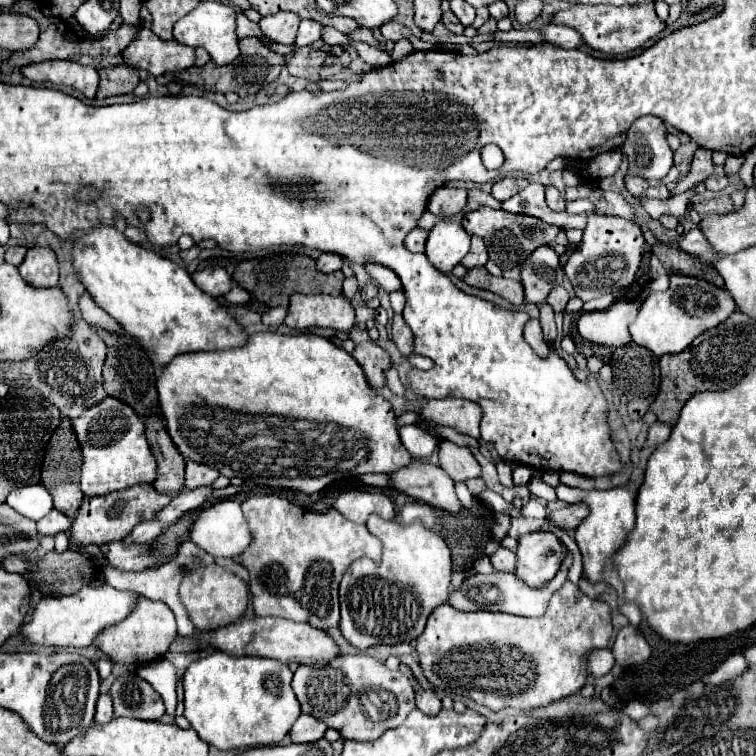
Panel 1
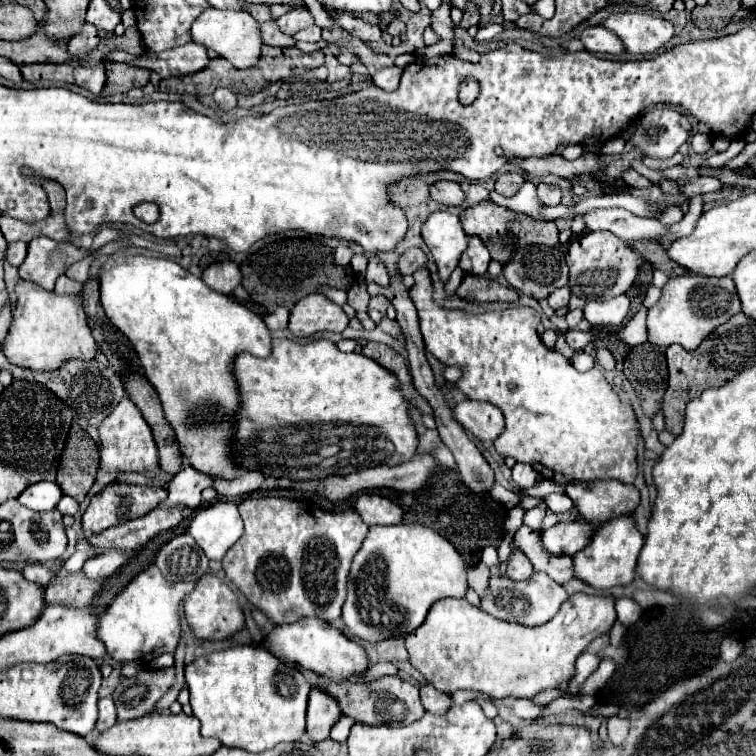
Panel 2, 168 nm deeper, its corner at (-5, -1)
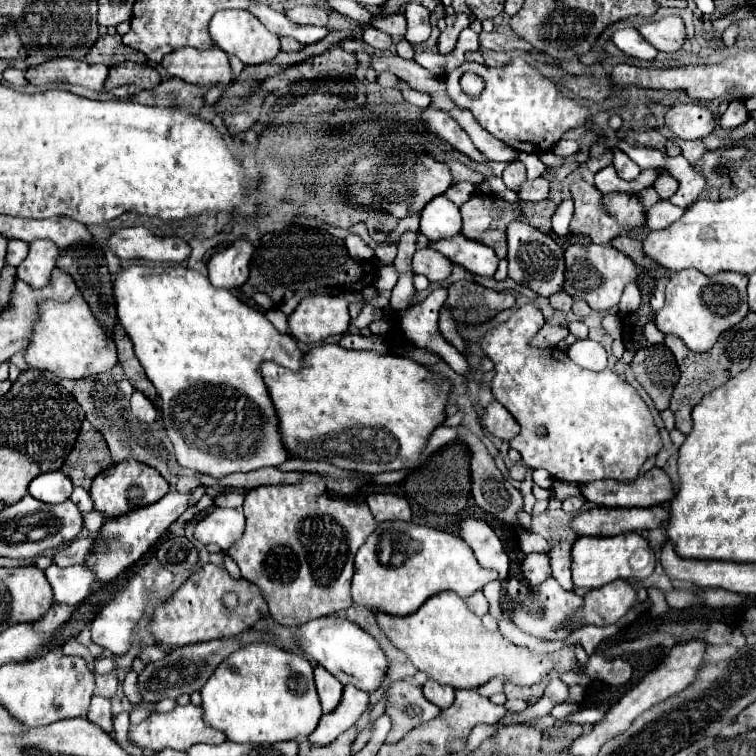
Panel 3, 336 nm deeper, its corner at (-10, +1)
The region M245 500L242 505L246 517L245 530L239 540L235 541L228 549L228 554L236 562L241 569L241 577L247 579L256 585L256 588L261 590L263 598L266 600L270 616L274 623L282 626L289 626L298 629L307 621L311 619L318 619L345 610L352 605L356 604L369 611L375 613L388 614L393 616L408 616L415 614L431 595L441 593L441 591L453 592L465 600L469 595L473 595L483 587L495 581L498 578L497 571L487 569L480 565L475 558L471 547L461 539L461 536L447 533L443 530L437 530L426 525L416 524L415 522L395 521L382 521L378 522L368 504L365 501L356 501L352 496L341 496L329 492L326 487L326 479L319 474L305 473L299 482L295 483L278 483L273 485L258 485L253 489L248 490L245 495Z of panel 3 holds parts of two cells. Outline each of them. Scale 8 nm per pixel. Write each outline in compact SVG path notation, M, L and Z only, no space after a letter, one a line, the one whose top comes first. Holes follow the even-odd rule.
M308 472L302 476L299 482L258 485L258 487L248 490L248 493L244 496L245 500L242 508L246 517L245 530L243 530L243 534L241 534L239 540L235 541L229 547L228 554L241 569L241 577L254 583L256 588L261 590L261 594L263 594L263 598L267 602L270 616L274 620L274 623L298 629L301 625L307 623L307 621L311 621L311 619L333 615L335 612L352 607L354 603L352 603L351 584L354 575L354 558L361 545L367 541L367 538L375 531L378 524L378 521L371 514L368 504L365 501L356 501L356 498L352 496L341 496L329 492L324 477Z
M382 521L367 541L357 551L354 562L354 575L351 584L352 603L365 607L375 613L393 616L408 616L415 614L431 595L441 591L453 592L465 600L483 587L498 578L497 571L480 565L471 547L461 539L461 536L437 530L415 522Z

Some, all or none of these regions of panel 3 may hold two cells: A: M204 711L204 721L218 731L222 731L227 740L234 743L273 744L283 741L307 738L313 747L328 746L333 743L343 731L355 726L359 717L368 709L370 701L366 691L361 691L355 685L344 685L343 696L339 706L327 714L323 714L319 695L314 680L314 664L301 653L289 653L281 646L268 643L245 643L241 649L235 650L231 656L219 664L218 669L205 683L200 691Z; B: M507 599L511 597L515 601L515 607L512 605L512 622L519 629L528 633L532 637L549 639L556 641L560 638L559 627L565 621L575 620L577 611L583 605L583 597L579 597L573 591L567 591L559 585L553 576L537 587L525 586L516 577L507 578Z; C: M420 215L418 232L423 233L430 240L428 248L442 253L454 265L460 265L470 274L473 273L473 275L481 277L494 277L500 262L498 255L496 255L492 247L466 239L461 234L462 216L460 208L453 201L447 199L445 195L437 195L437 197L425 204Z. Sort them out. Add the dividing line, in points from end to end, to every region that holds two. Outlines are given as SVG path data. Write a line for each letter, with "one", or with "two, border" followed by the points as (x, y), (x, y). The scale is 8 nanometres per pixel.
A: two, border (323, 714), (314, 729), (305, 737)
B: one
C: two, border (460, 234), (445, 238), (430, 240)

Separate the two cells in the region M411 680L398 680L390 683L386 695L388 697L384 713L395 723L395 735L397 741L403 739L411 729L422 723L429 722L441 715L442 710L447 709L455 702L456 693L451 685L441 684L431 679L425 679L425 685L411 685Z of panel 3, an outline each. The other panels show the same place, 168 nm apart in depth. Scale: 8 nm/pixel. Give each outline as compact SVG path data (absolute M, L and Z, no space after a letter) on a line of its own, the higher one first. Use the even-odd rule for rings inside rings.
M425 679L425 685L421 683L421 688L424 693L424 697L428 699L430 703L445 710L453 705L455 702L456 693L451 685L441 684L431 679Z
M398 680L390 683L384 713L395 723L397 741L403 739L411 729L429 722L441 715L441 708L424 697L421 685L411 685L411 680Z

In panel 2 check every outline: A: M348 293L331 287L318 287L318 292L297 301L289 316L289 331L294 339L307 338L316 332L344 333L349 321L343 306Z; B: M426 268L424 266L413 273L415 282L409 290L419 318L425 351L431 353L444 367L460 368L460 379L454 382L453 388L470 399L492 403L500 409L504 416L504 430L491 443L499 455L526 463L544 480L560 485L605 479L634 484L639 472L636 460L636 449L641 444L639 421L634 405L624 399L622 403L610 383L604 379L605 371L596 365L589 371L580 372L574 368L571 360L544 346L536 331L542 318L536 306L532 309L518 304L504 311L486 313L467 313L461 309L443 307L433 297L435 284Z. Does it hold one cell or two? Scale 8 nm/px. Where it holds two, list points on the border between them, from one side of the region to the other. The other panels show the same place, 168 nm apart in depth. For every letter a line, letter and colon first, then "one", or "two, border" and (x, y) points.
A: two, border (317, 292), (325, 294), (341, 307)
B: one

